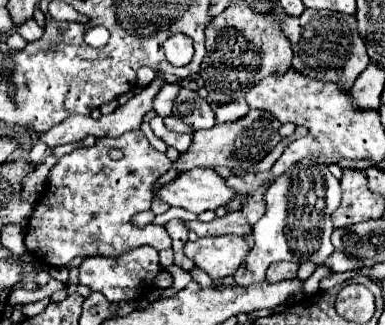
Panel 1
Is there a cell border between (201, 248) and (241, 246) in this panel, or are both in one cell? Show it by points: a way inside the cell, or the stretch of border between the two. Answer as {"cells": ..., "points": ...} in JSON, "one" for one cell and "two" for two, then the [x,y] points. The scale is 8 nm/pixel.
{"cells":"one","points":[[210,254]]}

